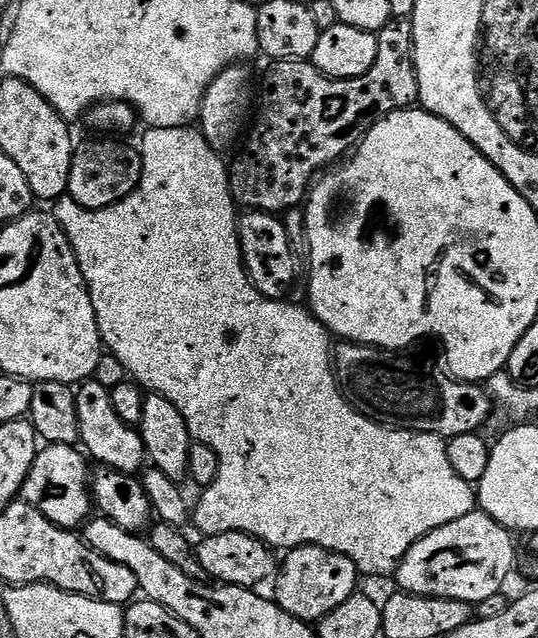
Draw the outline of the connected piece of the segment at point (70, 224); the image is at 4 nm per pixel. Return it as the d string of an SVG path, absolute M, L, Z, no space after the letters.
M194 126L178 127L177 129L161 129L153 127L144 130L143 147L141 146L141 154L143 156L143 168L141 169L141 181L137 185L137 189L133 189L133 193L129 193L129 197L125 197L119 203L109 205L105 209L97 209L90 211L81 205L77 205L77 201L73 201L70 195L65 194L59 199L54 200L53 214L57 225L61 225L61 229L67 234L69 245L73 249L73 253L77 257L77 265L81 269L81 277L87 282L89 289L89 297L93 301L93 313L97 317L97 329L99 335L103 339L103 346L113 357L117 357L117 361L121 361L121 365L125 365L128 376L134 382L138 383L143 388L144 392L154 393L165 397L165 401L169 401L177 409L177 413L181 413L181 417L185 417L187 429L191 432L191 437L194 442L204 443L209 445L219 455L219 472L217 473L217 481L213 481L213 485L209 485L200 495L199 504L194 504L193 507L193 523L203 530L204 536L220 535L221 533L229 533L230 531L244 531L247 535L253 536L255 539L260 539L272 549L290 549L292 547L324 547L330 551L341 553L345 557L349 557L355 562L355 567L358 569L360 576L367 575L387 575L394 576L399 569L399 563L405 557L405 553L409 553L409 549L415 542L427 535L433 529L437 529L441 525L449 525L449 521L457 521L461 517L465 517L470 511L476 510L477 507L477 491L468 480L457 477L457 473L453 469L453 465L449 465L449 453L447 452L447 440L434 435L433 433L425 433L424 431L408 431L406 429L396 429L391 425L384 425L382 422L368 419L361 411L356 411L347 401L347 396L343 394L343 390L339 388L339 381L335 378L335 364L333 362L333 336L327 330L325 325L321 325L321 321L311 314L306 306L299 307L294 302L283 302L281 300L271 300L269 297L262 295L258 289L251 284L251 279L247 276L247 267L243 263L243 254L241 253L241 245L239 244L239 219L237 212L237 204L234 197L231 195L231 176L229 174L228 164L223 164L223 159L216 148L209 145L209 141L203 136L202 130L196 129Z

